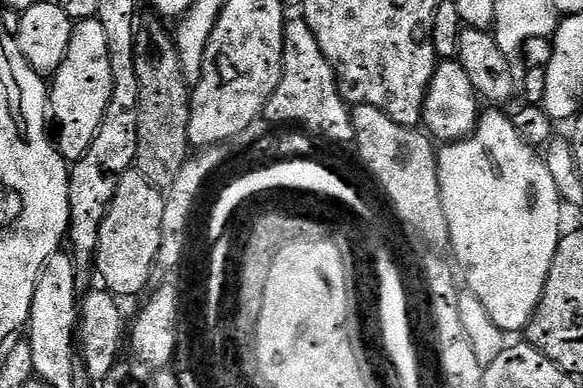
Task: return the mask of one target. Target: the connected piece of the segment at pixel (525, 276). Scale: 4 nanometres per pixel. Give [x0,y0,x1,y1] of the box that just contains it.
[438,110,562,333]

